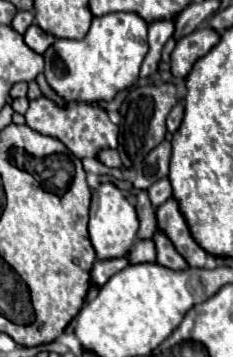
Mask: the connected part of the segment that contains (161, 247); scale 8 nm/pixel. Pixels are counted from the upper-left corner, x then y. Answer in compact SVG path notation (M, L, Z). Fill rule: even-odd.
M157 231L157 235L153 237L153 243L157 249L157 265L163 265L173 271L187 269L185 259L181 259L181 255L177 255L177 251L173 251L173 245L169 243L169 239L165 239L165 235L161 235L161 231Z

